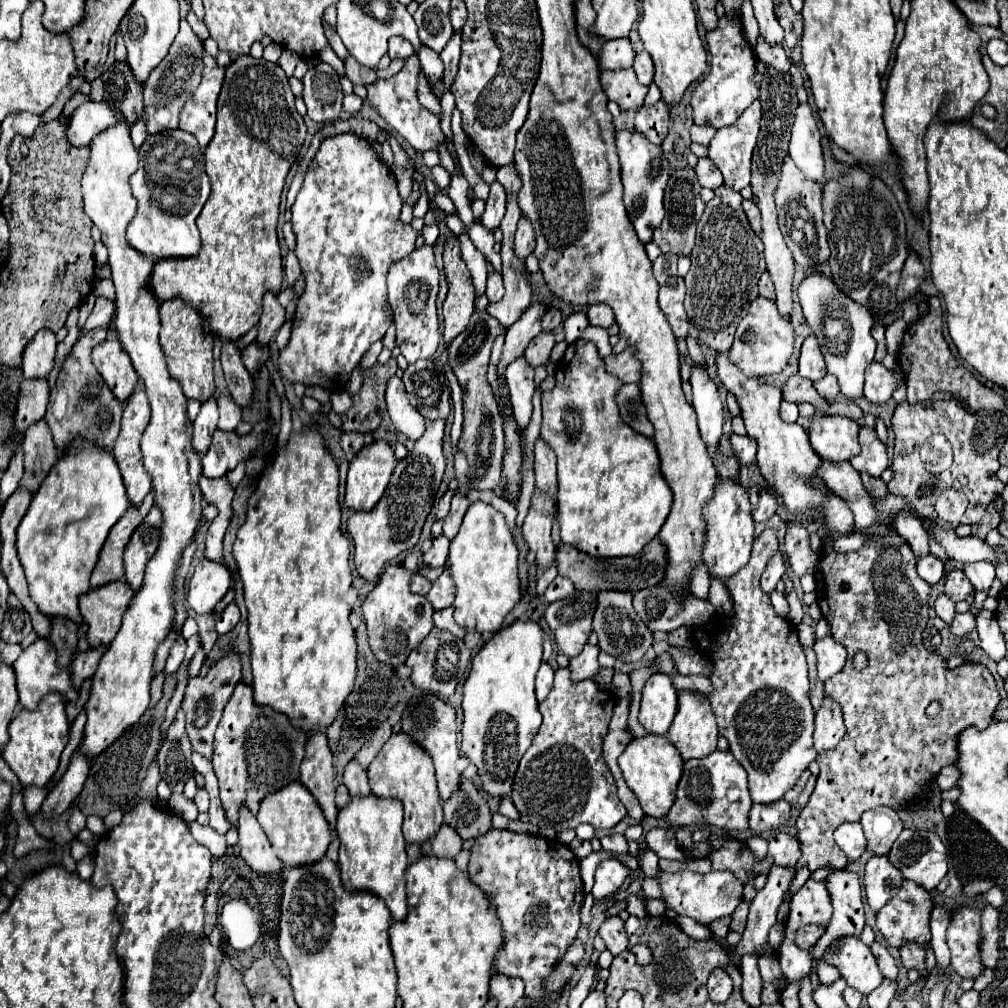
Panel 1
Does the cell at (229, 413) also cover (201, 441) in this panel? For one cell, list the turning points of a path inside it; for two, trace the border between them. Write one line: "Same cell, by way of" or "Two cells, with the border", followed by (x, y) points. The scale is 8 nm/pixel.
Two cells, with the border (215, 396), (219, 411), (217, 428)

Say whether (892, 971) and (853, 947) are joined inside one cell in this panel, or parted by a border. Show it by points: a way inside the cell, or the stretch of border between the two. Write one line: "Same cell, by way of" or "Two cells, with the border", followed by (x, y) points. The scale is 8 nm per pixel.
Two cells, with the border (870, 947), (872, 955), (874, 955), (874, 957), (876, 958), (878, 967), (880, 968), (880, 971), (882, 972), (882, 975), (885, 978)

